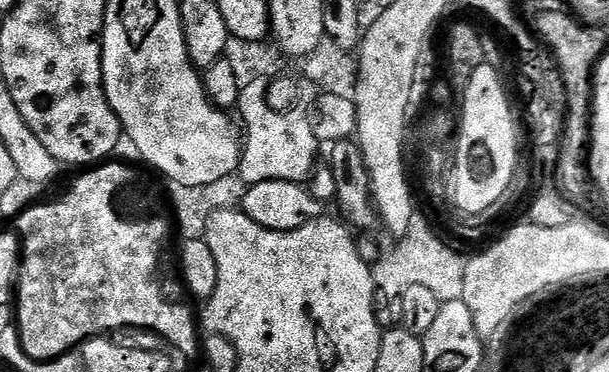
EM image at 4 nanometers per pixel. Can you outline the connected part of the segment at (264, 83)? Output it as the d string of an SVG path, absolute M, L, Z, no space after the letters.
M268 78L254 80L241 89L236 105L245 131L238 174L248 187L273 180L304 183L312 175L318 163L317 152L321 149L310 105L308 108L305 102L300 102L287 113L271 110L266 100L270 83Z

